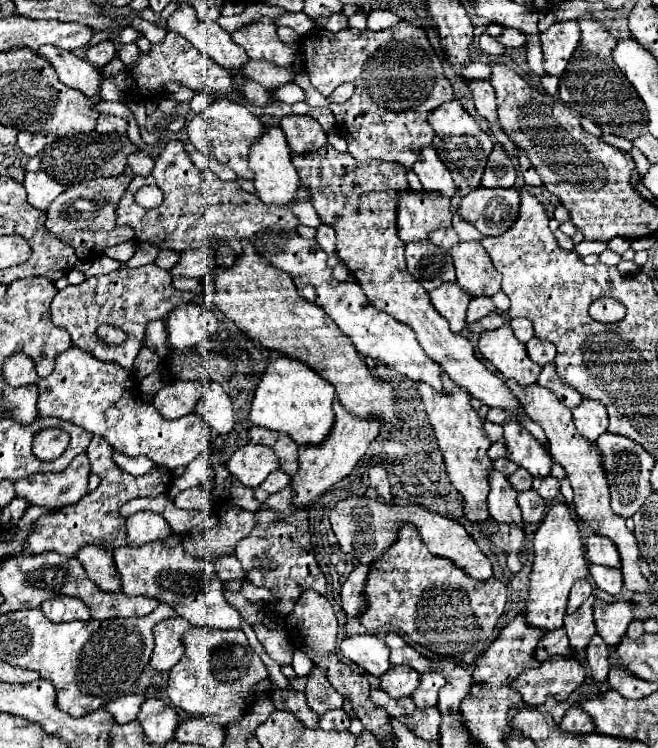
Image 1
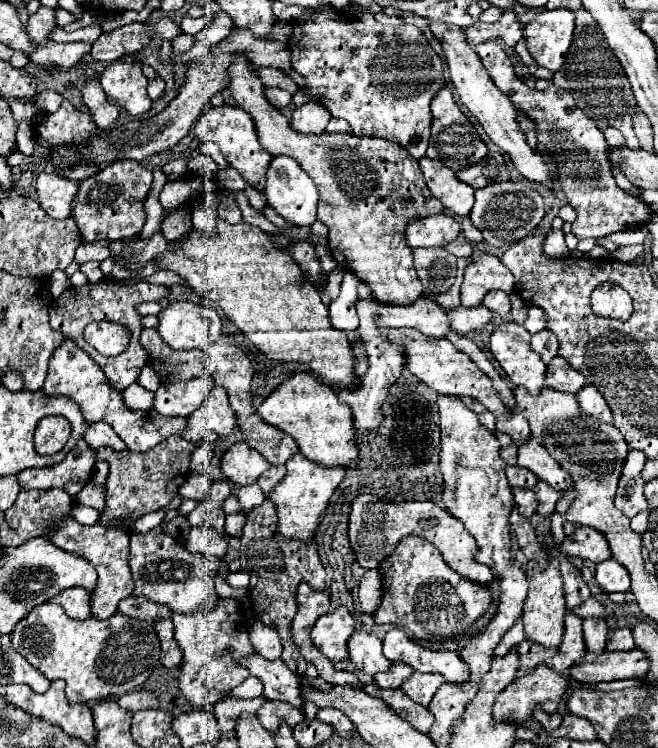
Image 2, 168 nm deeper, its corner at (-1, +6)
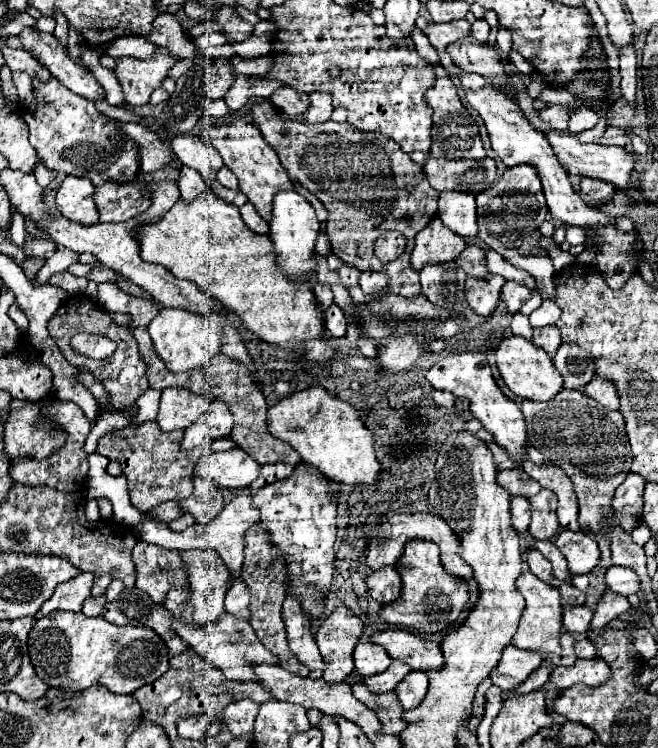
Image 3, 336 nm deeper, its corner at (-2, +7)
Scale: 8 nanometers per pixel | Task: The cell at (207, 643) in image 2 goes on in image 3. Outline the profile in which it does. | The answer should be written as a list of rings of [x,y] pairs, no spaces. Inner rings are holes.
[[[183,550],[181,560],[183,560],[183,568],[187,572],[189,586],[191,586],[191,600],[185,610],[185,620],[193,626],[215,622],[225,612],[223,600],[229,586],[233,584],[235,574],[225,566],[221,556],[213,550]]]

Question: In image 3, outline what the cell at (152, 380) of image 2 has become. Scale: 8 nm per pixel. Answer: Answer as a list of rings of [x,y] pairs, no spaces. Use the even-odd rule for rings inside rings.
[[[145,390],[139,398],[137,398],[137,424],[143,424],[147,420],[156,420],[159,403],[161,398],[160,390]]]

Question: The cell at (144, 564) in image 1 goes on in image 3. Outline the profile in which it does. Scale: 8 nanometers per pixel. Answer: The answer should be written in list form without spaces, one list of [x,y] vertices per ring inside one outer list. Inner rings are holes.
[[[139,540],[133,548],[133,562],[137,568],[135,586],[147,592],[157,604],[163,604],[171,588],[189,584],[179,550],[167,550]]]

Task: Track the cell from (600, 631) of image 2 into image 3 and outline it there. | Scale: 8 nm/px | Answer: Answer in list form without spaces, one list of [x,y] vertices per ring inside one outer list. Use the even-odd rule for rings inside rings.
[[[605,590],[597,608],[595,608],[595,616],[591,622],[591,630],[603,630],[607,626],[607,622],[611,622],[613,618],[625,614],[629,610],[629,600],[613,590]]]

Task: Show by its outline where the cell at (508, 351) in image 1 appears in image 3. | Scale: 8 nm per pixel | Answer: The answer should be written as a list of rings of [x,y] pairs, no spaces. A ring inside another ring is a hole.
[[[521,336],[503,340],[501,346],[495,350],[495,360],[505,386],[519,398],[533,402],[547,402],[553,400],[563,388],[563,376],[555,370],[551,356]]]

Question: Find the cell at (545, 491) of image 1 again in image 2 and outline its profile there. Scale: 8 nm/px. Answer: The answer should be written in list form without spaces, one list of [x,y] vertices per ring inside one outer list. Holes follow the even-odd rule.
[[[538,481],[538,483],[534,485],[534,493],[536,493],[538,501],[540,501],[540,505],[538,505],[538,513],[542,513],[544,517],[548,517],[548,515],[554,511],[556,501],[562,497],[560,491],[552,489],[552,487],[550,487],[548,483],[544,483],[544,481]]]

